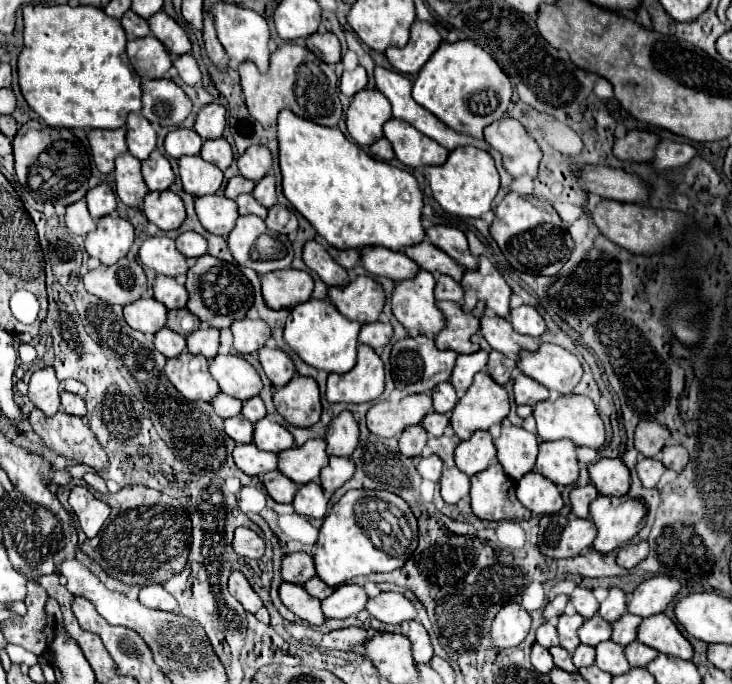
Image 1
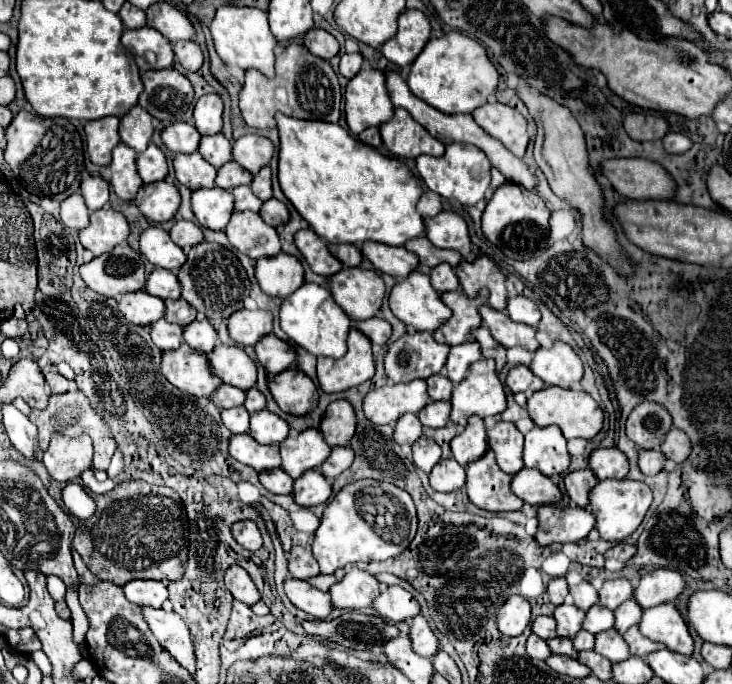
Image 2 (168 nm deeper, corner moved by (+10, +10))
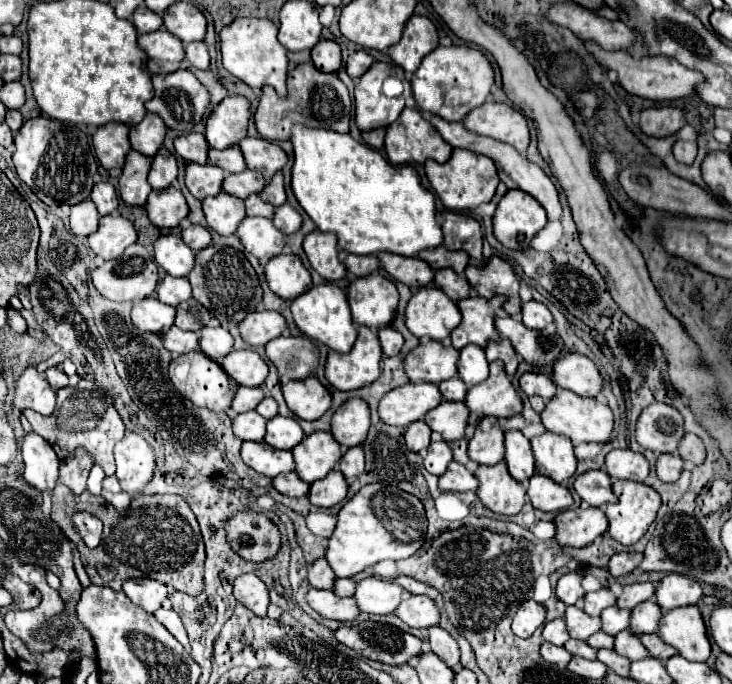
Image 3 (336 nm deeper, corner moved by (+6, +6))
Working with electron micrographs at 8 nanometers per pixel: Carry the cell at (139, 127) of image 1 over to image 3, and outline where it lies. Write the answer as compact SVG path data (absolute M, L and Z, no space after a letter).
M148 113L138 125L130 129L130 143L132 143L132 149L140 151L142 155L154 157L162 147L164 135L166 135L164 121L158 115Z

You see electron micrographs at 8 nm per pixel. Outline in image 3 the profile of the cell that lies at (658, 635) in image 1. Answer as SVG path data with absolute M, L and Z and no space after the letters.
M696 605L668 611L660 621L658 635L688 661L708 661L710 657L712 649L706 623Z

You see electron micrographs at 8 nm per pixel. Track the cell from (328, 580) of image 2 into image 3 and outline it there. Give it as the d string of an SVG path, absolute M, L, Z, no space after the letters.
M354 577L354 579L336 579L334 593L342 595L342 597L352 597L356 583L358 583L358 577Z

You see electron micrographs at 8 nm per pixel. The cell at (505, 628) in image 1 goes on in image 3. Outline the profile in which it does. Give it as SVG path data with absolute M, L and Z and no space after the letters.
M534 599L526 601L520 605L514 621L512 621L512 631L518 635L518 637L532 637L532 633L542 627L546 621L546 607L536 603Z

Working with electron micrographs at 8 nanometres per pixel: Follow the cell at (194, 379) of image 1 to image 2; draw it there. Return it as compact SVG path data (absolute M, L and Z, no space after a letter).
M186 343L174 351L162 353L162 375L180 391L196 397L210 397L222 385L210 371L206 355L194 351Z

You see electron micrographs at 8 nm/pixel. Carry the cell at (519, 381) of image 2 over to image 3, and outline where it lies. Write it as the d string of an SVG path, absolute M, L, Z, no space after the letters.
M524 373L522 379L520 379L520 389L526 393L526 395L540 395L542 399L550 399L556 395L556 385L554 381L544 375L544 373Z

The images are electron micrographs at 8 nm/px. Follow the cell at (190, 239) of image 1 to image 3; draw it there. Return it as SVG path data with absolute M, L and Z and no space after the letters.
M188 225L186 229L182 229L182 239L194 251L200 251L200 249L208 247L210 241L212 241L210 231L206 227L202 227L202 225Z

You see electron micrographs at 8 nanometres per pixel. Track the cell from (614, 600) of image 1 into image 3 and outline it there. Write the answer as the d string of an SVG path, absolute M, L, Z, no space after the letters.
M632 583L632 585L624 585L624 593L618 597L618 607L626 607L626 609L634 609L638 603L648 601L654 597L654 589L656 583Z

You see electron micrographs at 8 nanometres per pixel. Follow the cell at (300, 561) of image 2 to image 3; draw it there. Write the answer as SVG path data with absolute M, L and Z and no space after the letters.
M318 559L308 567L308 581L316 589L332 589L334 581L336 581L336 575L330 569L326 559Z

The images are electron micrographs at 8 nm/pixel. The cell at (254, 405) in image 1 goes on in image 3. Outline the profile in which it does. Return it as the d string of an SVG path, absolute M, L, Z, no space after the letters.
M266 397L266 399L256 407L256 411L258 411L264 419L272 419L272 417L278 415L278 403L276 403L272 397Z

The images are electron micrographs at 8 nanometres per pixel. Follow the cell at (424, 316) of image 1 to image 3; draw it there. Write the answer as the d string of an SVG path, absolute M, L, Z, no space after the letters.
M434 285L420 287L406 307L406 327L418 339L444 341L450 337L450 331L460 325L460 319L458 305Z

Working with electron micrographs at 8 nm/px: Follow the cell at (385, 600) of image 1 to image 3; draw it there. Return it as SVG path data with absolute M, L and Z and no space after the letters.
M408 595L394 613L406 625L416 629L428 629L440 623L440 611L436 603L426 595Z

